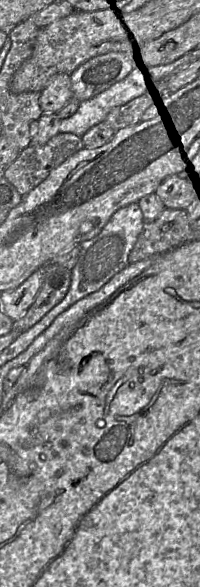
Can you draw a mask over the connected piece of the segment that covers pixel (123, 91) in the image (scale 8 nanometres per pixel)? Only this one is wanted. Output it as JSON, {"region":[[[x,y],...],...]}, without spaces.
{"region":[[[133,66],[128,75],[89,100],[79,102],[77,111],[60,120],[59,133],[82,137],[94,125],[104,122],[108,113],[140,97],[149,82],[149,72]]]}

